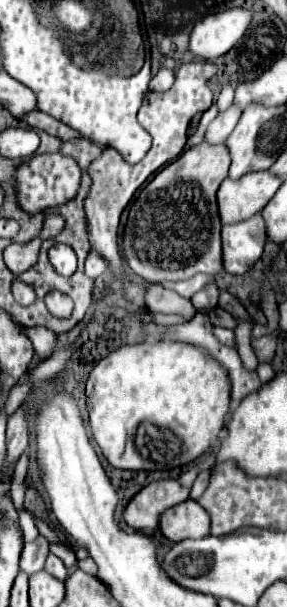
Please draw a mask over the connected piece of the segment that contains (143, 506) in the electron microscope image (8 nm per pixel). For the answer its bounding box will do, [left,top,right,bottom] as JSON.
[123,481,191,531]

